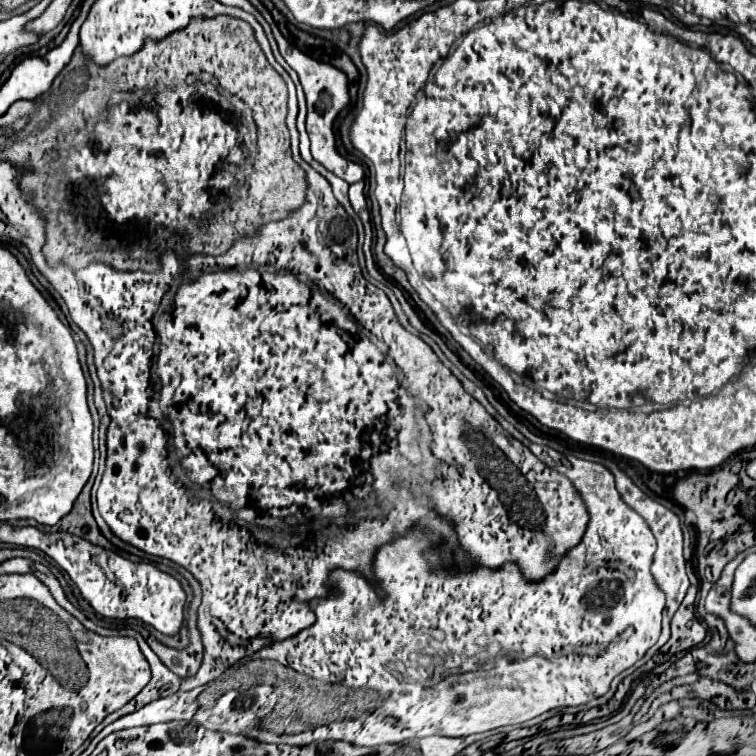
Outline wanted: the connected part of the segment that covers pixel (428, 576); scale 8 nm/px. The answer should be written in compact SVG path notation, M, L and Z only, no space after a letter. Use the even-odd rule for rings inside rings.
M490 408L490 414L506 432L526 444L544 464L568 476L588 506L590 524L582 542L576 546L576 550L572 548L566 554L552 576L536 584L526 582L516 566L504 566L500 570L466 568L458 576L450 576L442 570L438 556L428 544L428 536L420 528L414 528L406 538L398 538L396 542L381 547L374 556L374 574L388 592L384 600L376 598L372 583L362 574L334 570L330 574L330 582L342 590L342 594L340 598L314 602L314 626L306 628L294 638L274 642L272 648L256 652L252 662L250 658L236 662L224 670L220 678L204 686L188 692L180 690L118 718L100 732L100 738L124 728L148 726L152 720L194 720L210 730L242 734L268 744L298 746L310 744L312 740L346 740L356 746L378 746L414 736L438 734L460 738L496 728L521 727L526 720L532 720L548 710L582 706L598 696L604 696L614 676L636 664L660 636L664 594L650 574L656 540L644 518L620 498L614 486L614 476L606 466L570 456L568 468L562 462L562 454L526 440L496 410ZM596 590L622 590L624 594L618 598L616 592L612 596L602 596L604 600L590 600L598 598L592 596ZM287 663L294 670L292 676L298 678L286 678L286 672L282 672L278 676L274 674L274 678L268 682L266 664L280 664L286 668ZM250 670L252 676L256 676L254 682L258 682L252 690Z

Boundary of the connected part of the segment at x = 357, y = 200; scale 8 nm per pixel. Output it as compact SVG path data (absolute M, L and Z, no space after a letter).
M364 182L350 184L348 188L348 198L352 208L366 208L366 196L364 196Z

